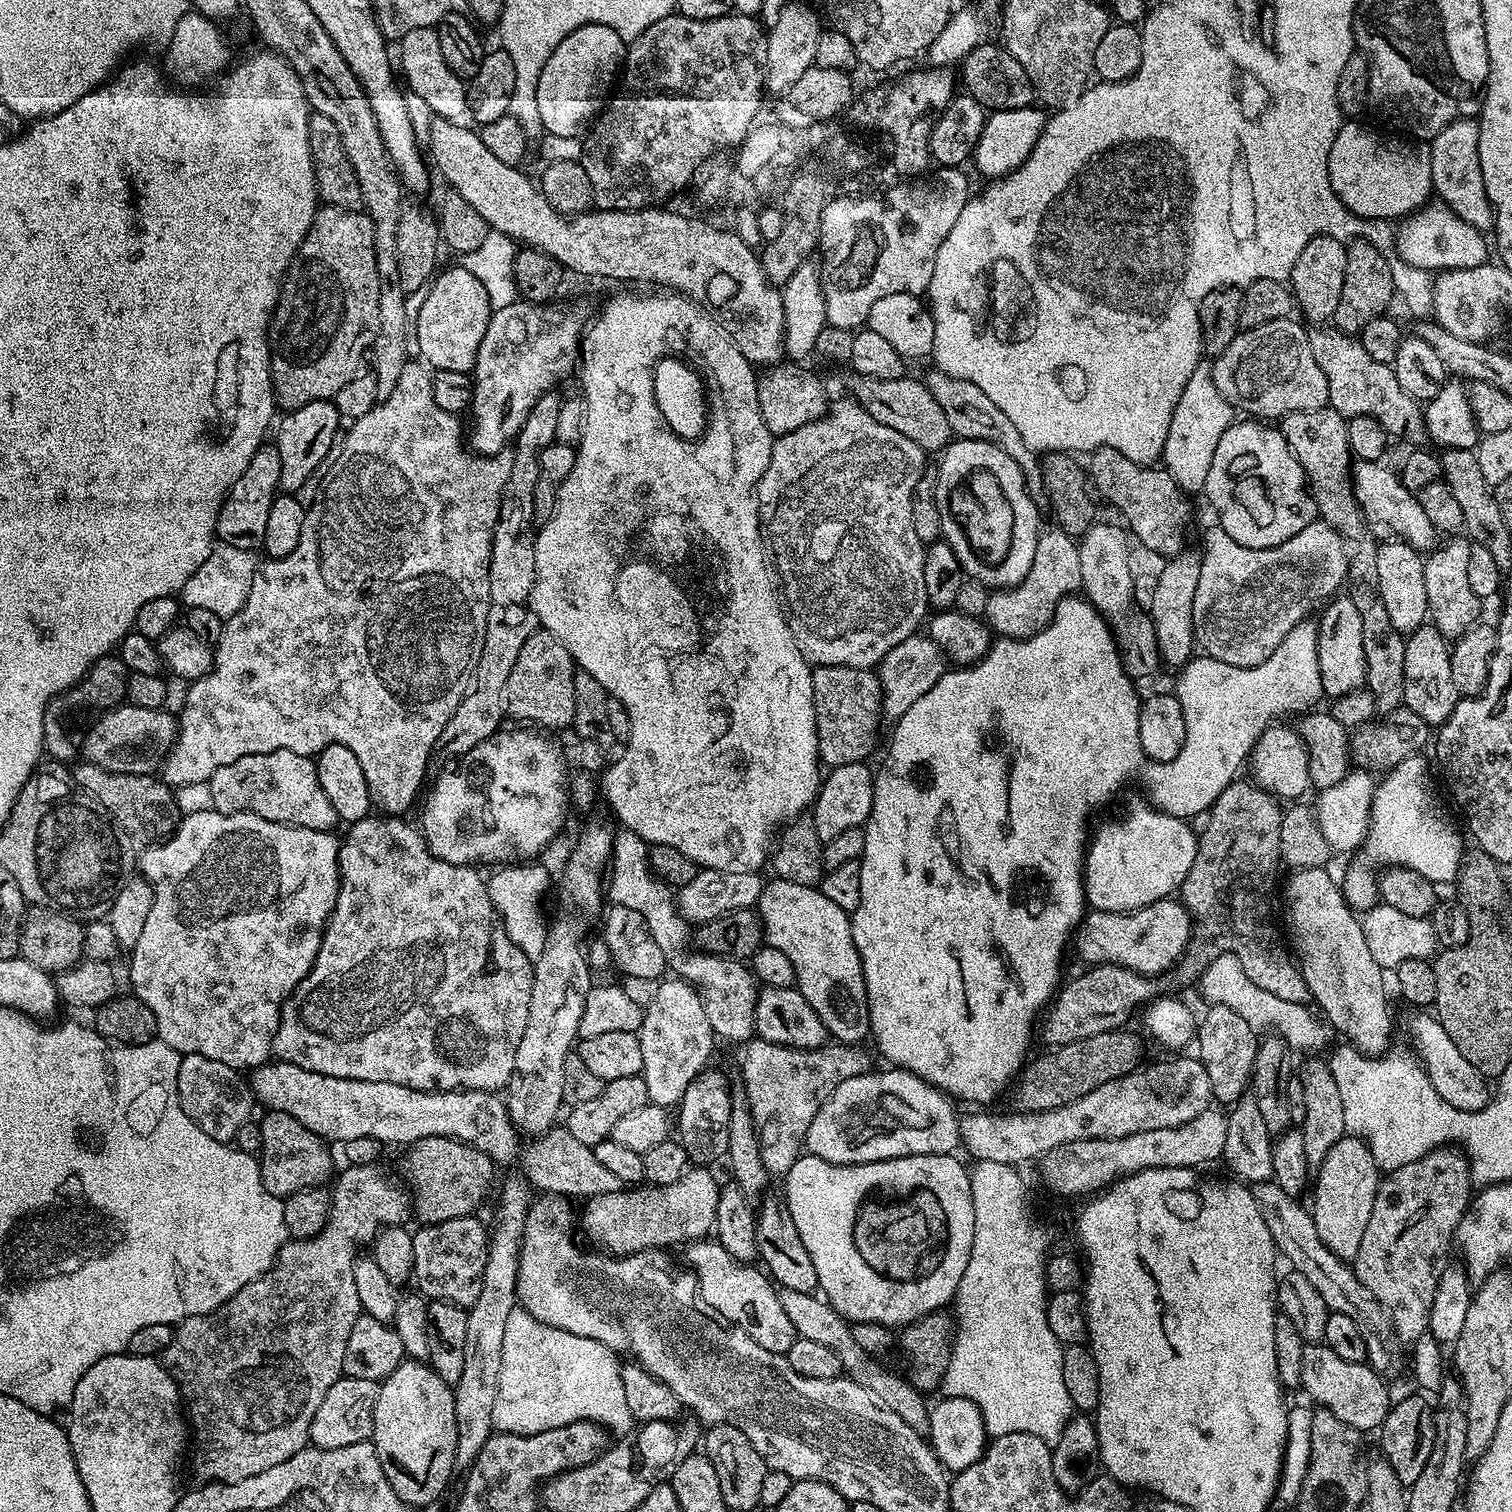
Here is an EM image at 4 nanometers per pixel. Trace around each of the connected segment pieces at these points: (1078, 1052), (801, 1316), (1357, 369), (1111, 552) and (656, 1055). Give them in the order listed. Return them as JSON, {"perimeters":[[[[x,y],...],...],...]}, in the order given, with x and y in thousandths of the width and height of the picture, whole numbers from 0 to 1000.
{"perimeters":[[[[739,681],[724,684],[724,687],[702,690],[698,694],[694,695],[696,696],[694,698],[688,698],[686,701],[681,700],[671,717],[671,722],[672,720],[671,732],[676,735],[688,735],[699,733],[705,729],[710,729],[713,726],[716,726],[716,724],[721,724],[721,721],[729,718],[729,716],[734,716],[737,713],[745,712],[747,709],[752,708],[755,706],[754,688],[750,683],[746,682]]],[[[517,853],[515,855],[518,866],[522,870],[522,874],[524,875],[527,883],[530,886],[548,890],[549,893],[552,893],[552,896],[554,896],[556,905],[563,912],[573,917],[573,919],[575,919],[575,922],[578,922],[578,925],[583,931],[594,935],[594,938],[597,938],[597,940],[599,940],[599,943],[602,943],[605,947],[613,948],[615,931],[613,928],[611,929],[612,924],[606,921],[597,909],[592,910],[587,905],[583,905],[581,902],[576,902],[578,899],[577,896],[573,895],[570,890],[566,888],[566,886],[563,882],[562,874],[554,869],[546,860],[539,855],[534,856],[519,853]]],[[[870,216],[865,220],[865,226],[869,231],[869,239],[872,239],[872,242],[874,242],[874,247],[877,247],[878,267],[880,270],[885,271],[885,274],[890,276],[905,275],[919,287],[938,286],[941,284],[940,268],[933,263],[933,261],[930,261],[927,255],[925,255],[921,241],[906,237],[906,234],[901,231],[899,224],[883,216]]],[[[725,345],[717,354],[714,355],[716,372],[714,388],[718,396],[733,411],[741,430],[741,436],[743,437],[743,444],[749,448],[753,448],[759,447],[765,441],[768,441],[769,435],[761,409],[757,405],[756,407],[749,403],[751,386],[749,384],[749,370],[746,368],[747,354],[740,346],[739,347]]],[[[437,647],[429,664],[427,661],[426,675],[422,685],[425,692],[425,711],[429,728],[437,731],[447,731],[454,724],[454,718],[469,706],[472,683],[467,674],[463,657],[454,648],[442,647]]]]}

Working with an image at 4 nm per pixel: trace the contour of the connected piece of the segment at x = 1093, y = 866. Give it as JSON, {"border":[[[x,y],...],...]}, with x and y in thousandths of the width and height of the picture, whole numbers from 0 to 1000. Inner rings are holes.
{"border":[[[757,532],[750,532],[747,540],[734,543],[726,550],[724,548],[717,565],[717,594],[720,601],[726,603],[751,603],[752,601],[759,601],[761,597],[774,593],[784,578],[787,578],[792,555],[790,548],[788,550],[788,544]]]}

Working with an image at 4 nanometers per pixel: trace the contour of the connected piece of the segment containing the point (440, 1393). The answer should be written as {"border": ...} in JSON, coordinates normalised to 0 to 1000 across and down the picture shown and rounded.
{"border":[[[268,899],[251,915],[250,927],[247,930],[247,946],[245,955],[249,957],[253,972],[261,983],[261,988],[266,993],[280,998],[280,995],[286,995],[296,984],[296,978],[302,971],[303,956],[303,940],[300,940],[300,918],[292,914],[286,903],[276,899]]]}

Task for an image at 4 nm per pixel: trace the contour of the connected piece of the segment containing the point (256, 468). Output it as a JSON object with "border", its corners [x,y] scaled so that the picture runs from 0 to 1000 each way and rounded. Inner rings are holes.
{"border":[[[175,292],[171,298],[168,298],[168,303],[165,303],[163,311],[160,311],[160,316],[155,319],[151,329],[146,334],[142,354],[145,359],[157,361],[160,364],[169,364],[174,360],[179,335],[185,325],[186,313],[187,303],[184,303],[182,293]]]}

